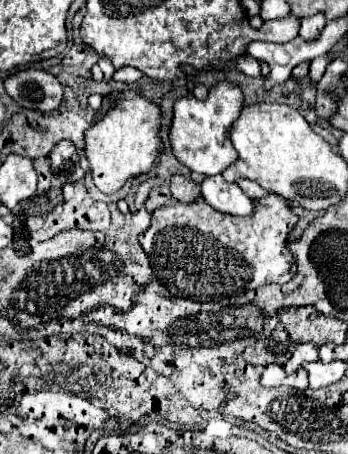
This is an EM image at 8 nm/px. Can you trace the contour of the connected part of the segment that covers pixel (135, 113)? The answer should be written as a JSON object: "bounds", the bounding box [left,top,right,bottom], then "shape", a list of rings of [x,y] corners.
{"bounds":[84,96,162,194],"shape":[[[136,96],[134,100],[124,100],[116,104],[100,122],[88,128],[84,134],[86,140],[84,152],[92,170],[92,180],[98,186],[98,190],[114,194],[126,184],[126,180],[148,174],[162,148],[158,130],[160,130],[160,108],[154,102],[148,102],[144,96]]]}

